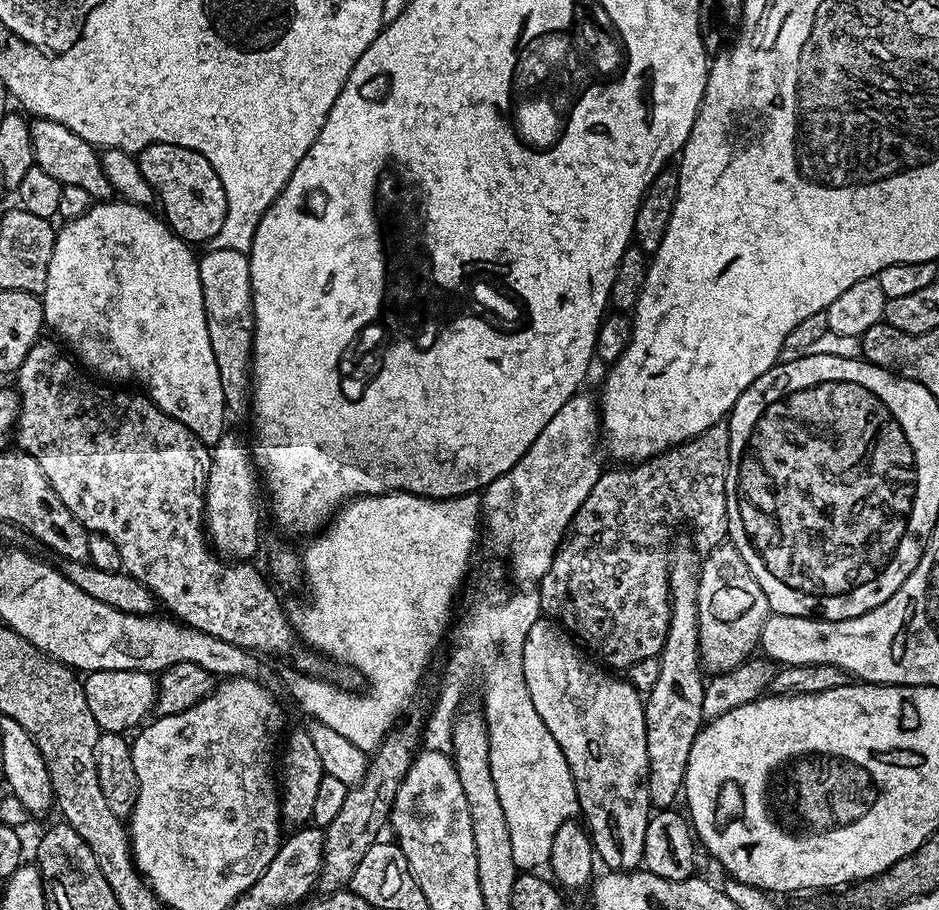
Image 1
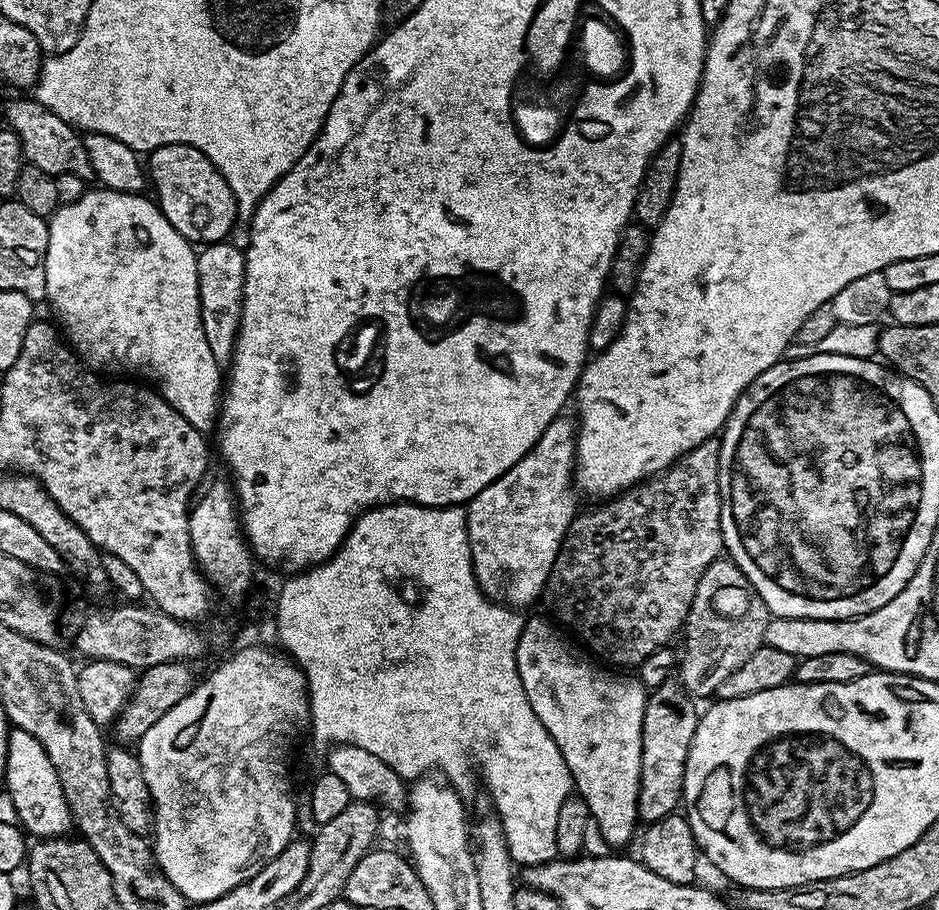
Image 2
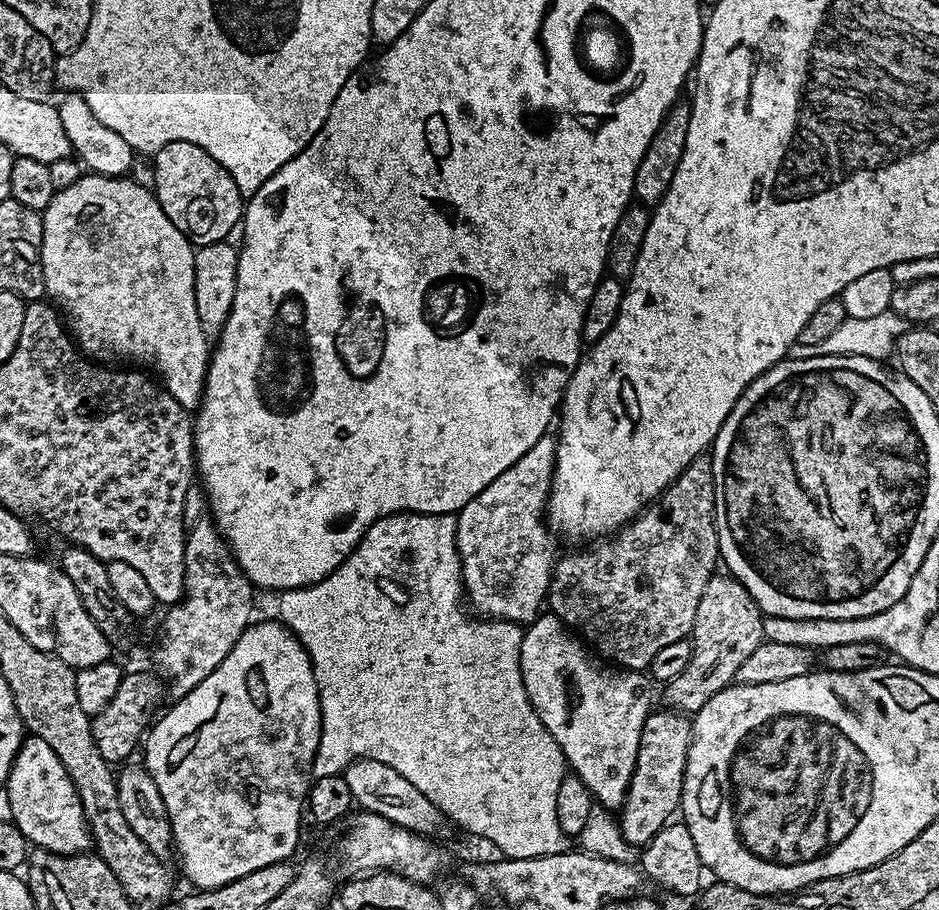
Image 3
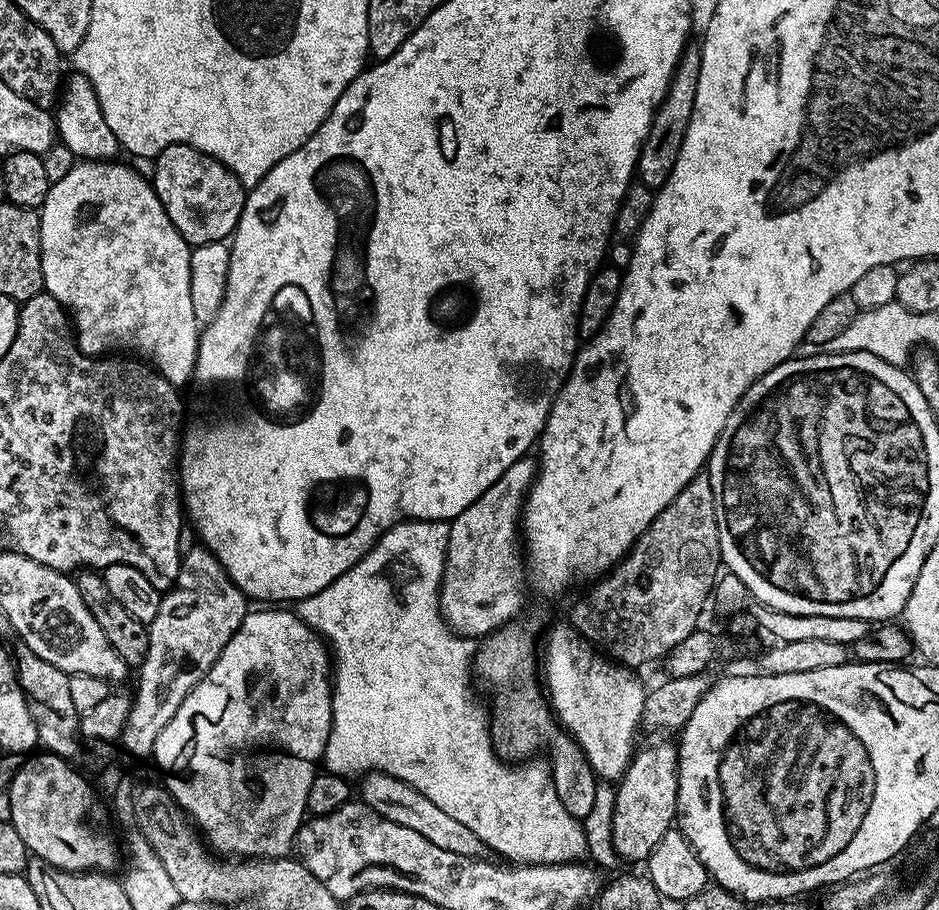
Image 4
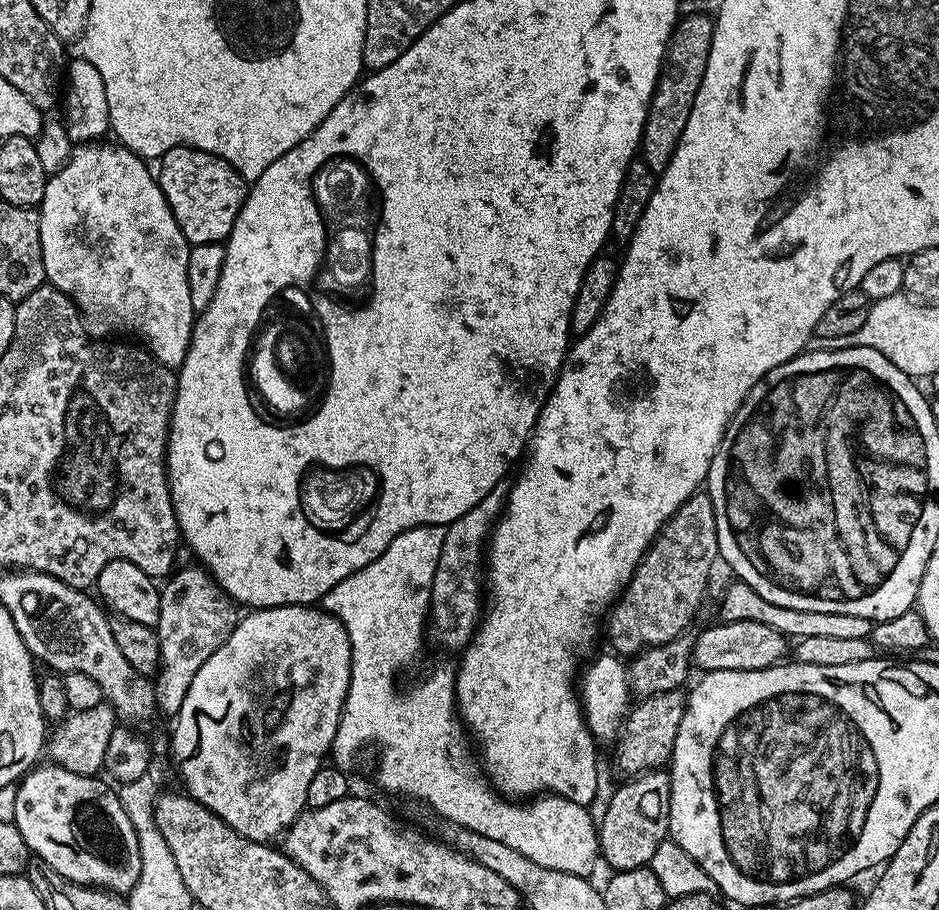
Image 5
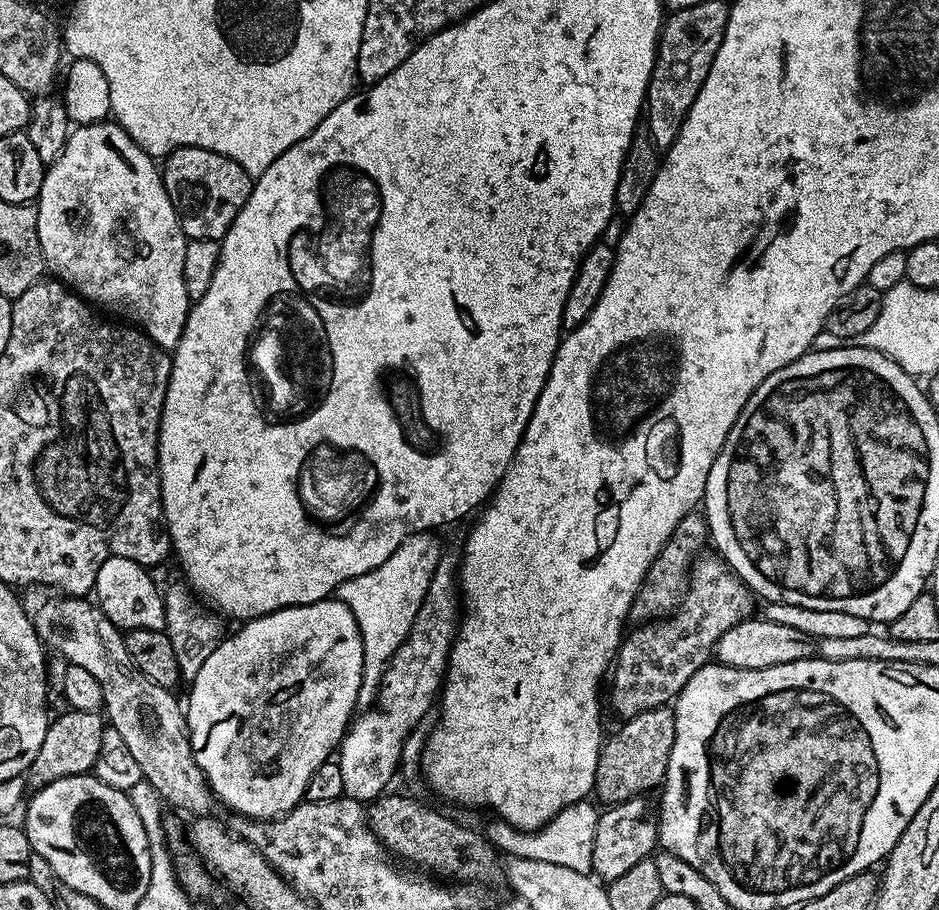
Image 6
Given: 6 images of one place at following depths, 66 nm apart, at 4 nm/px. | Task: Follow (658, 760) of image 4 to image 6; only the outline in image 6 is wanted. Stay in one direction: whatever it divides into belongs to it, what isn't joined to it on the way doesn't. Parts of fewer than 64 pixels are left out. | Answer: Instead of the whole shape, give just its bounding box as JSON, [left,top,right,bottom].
[592,796,659,882]

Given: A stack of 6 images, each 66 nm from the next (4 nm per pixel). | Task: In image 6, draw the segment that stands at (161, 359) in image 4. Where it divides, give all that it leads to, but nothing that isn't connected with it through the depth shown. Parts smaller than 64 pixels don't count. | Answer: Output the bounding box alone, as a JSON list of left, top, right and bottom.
[35,122,190,350]

